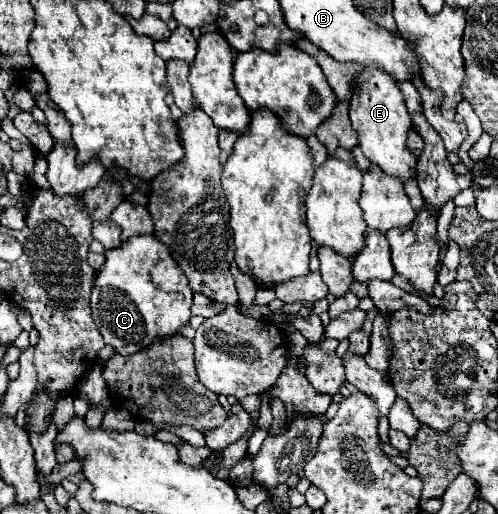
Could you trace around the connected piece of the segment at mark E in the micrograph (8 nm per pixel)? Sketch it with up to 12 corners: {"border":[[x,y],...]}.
{"border":[[365,69],[349,117],[365,157],[417,177],[413,127],[393,77]]}

